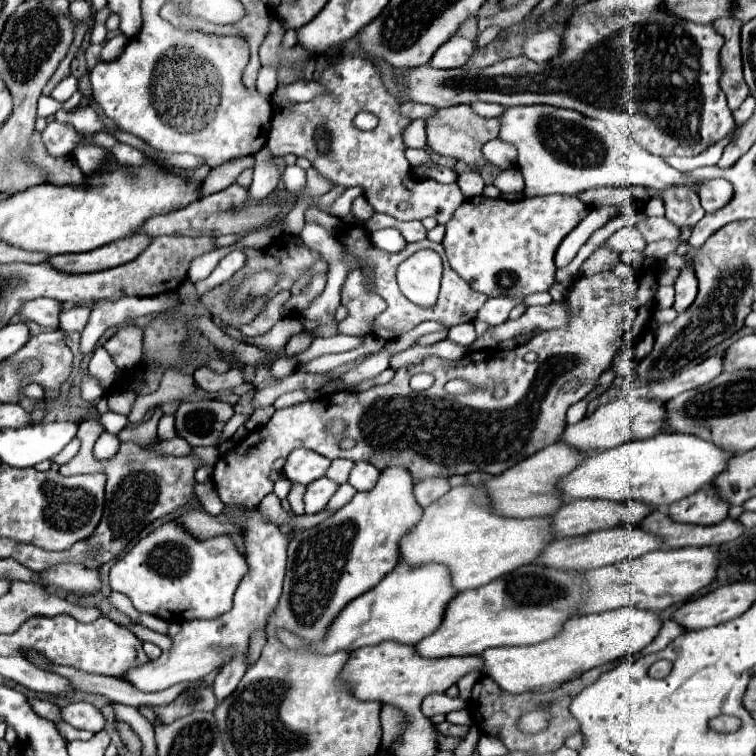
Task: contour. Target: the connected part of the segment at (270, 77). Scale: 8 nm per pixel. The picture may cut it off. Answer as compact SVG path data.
M261 66L259 70L259 78L257 78L257 88L267 94L271 98L271 94L275 92L277 88L277 82L275 82L275 68L271 66Z

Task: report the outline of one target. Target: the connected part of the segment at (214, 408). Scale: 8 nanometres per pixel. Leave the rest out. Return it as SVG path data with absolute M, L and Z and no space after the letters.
M201 400L201 402L181 402L175 412L175 430L177 436L185 438L189 446L215 446L219 442L219 434L225 422L233 416L233 406L217 400Z

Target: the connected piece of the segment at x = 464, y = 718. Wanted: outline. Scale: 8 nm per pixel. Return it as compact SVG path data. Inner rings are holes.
M457 710L457 712L449 712L447 714L447 722L453 722L453 724L467 724L471 726L473 720L471 720L471 714L467 710Z

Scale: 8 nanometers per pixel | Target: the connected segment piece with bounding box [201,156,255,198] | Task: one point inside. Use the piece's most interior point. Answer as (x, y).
(220, 177)

